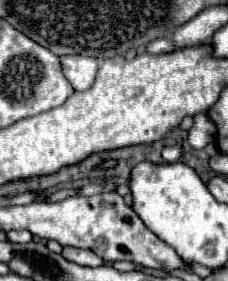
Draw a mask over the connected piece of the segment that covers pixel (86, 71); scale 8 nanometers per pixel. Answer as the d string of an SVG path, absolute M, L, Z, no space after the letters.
M66 55L60 57L60 63L62 63L64 77L70 81L70 85L76 91L86 91L88 87L92 87L92 81L98 71L96 59L84 55Z

